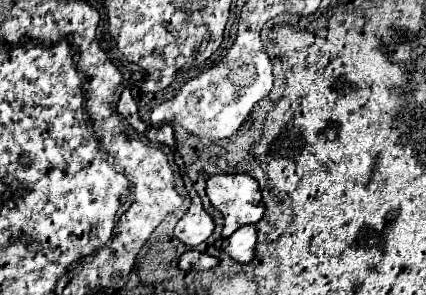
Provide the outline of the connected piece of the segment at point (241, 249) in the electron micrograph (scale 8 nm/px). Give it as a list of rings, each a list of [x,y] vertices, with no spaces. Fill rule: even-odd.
[[[240,226],[232,234],[232,238],[226,238],[224,242],[216,242],[218,248],[222,248],[232,260],[236,262],[250,262],[254,258],[254,244],[256,244],[256,228],[254,226]]]

